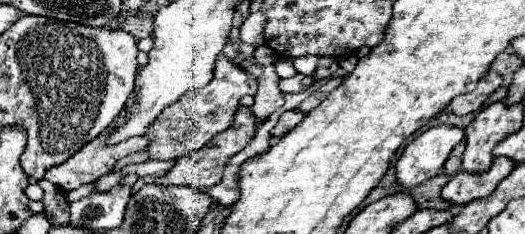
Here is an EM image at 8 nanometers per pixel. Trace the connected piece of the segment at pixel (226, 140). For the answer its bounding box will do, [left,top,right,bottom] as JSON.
[155,107,259,191]

